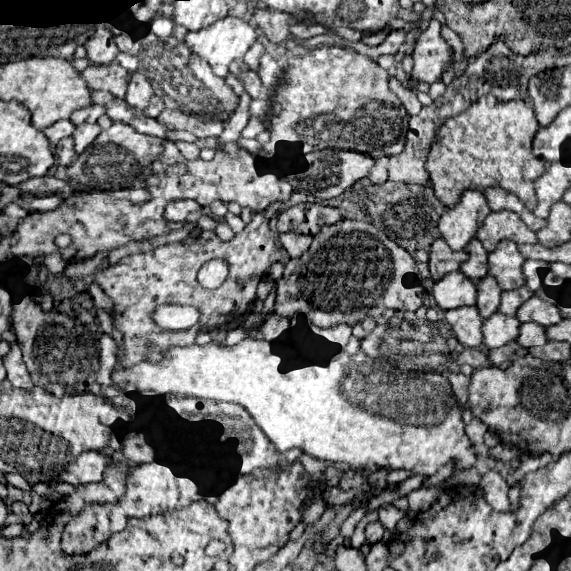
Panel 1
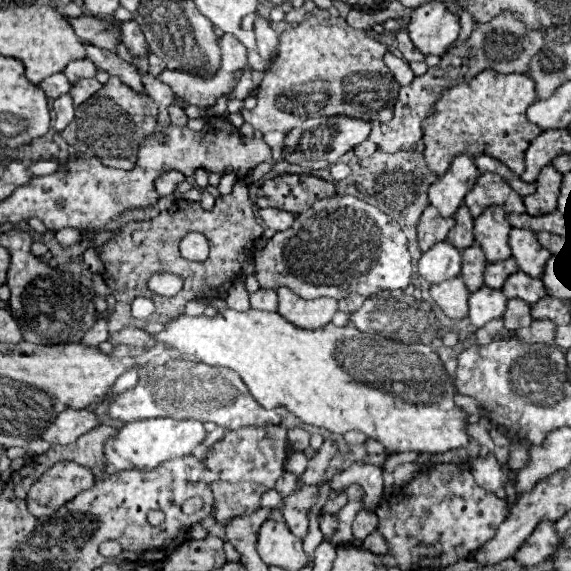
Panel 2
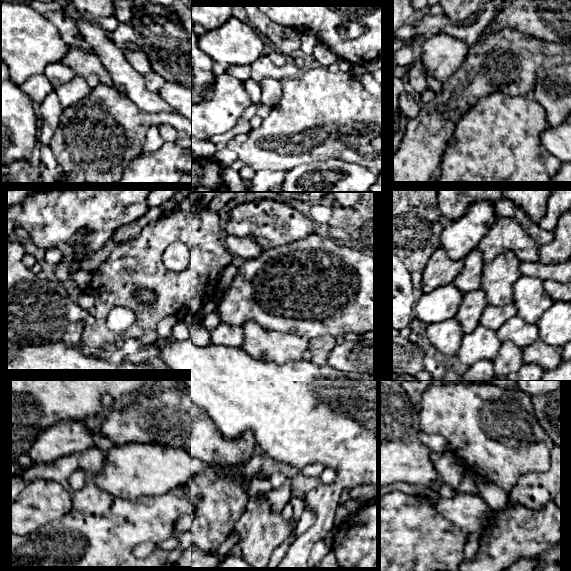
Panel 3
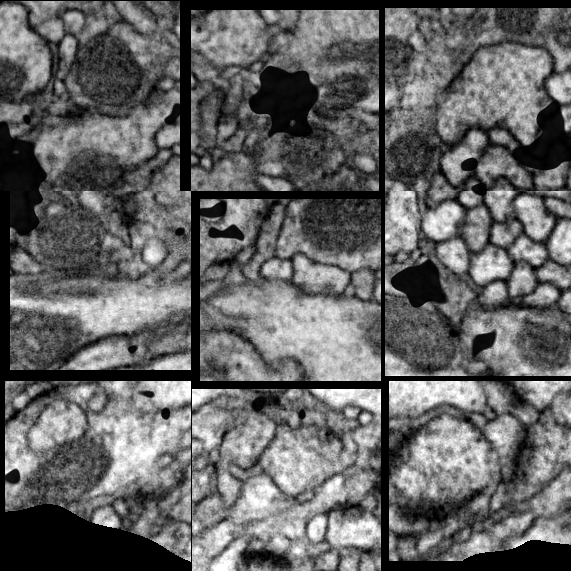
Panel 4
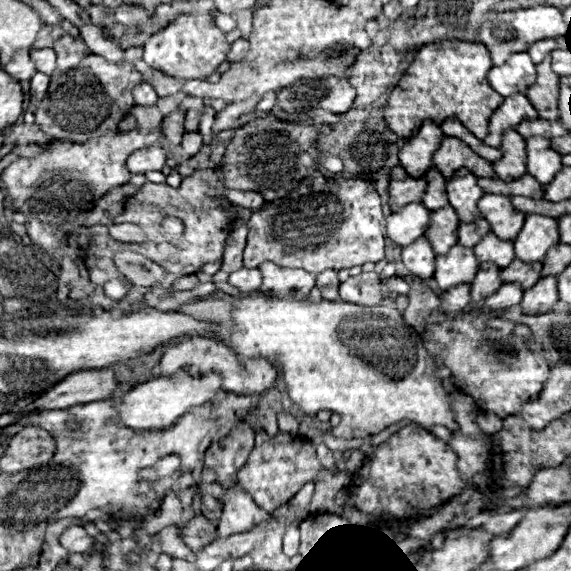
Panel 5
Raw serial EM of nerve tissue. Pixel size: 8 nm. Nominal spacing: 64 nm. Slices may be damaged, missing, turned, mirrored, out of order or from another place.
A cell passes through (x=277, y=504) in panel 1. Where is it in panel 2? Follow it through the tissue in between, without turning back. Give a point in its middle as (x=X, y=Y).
(x=250, y=460)

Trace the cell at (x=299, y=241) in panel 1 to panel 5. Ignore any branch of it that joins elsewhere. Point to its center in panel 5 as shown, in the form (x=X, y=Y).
(x=249, y=200)

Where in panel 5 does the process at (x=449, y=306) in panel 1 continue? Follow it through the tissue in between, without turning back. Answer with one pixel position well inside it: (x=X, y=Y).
(x=405, y=225)

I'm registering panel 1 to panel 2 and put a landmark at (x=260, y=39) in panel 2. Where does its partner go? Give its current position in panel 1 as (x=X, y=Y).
(x=264, y=72)

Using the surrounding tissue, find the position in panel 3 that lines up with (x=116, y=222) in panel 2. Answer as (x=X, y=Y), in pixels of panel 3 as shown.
(x=105, y=236)

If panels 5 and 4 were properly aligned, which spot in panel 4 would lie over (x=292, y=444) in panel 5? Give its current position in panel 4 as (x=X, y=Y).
(x=317, y=437)

